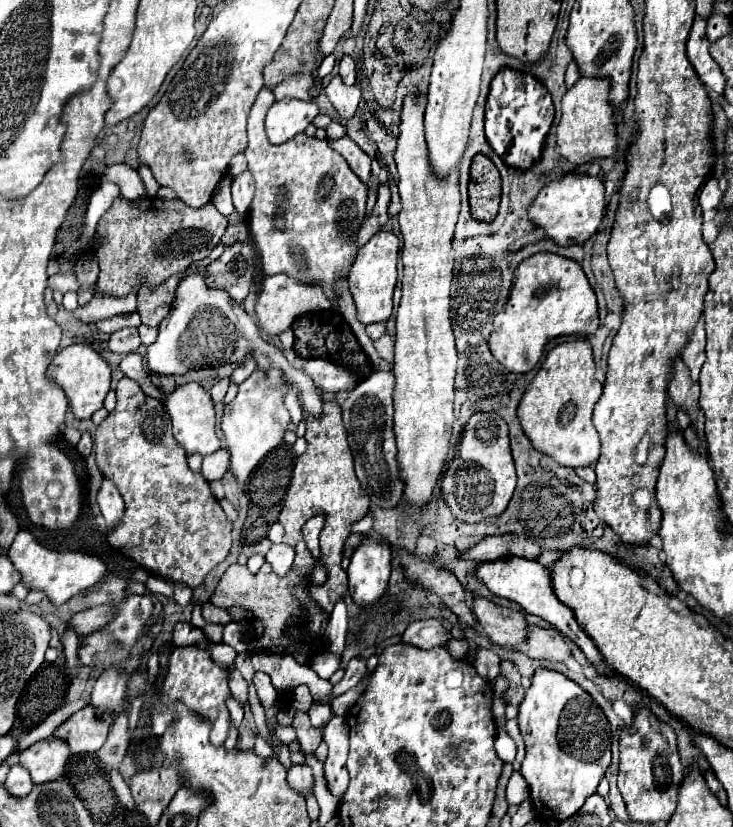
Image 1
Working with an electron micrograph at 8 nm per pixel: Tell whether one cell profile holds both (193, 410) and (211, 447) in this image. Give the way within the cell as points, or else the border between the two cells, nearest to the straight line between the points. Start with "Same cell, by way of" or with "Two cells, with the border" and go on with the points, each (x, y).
Same cell, by way of (203, 430)

